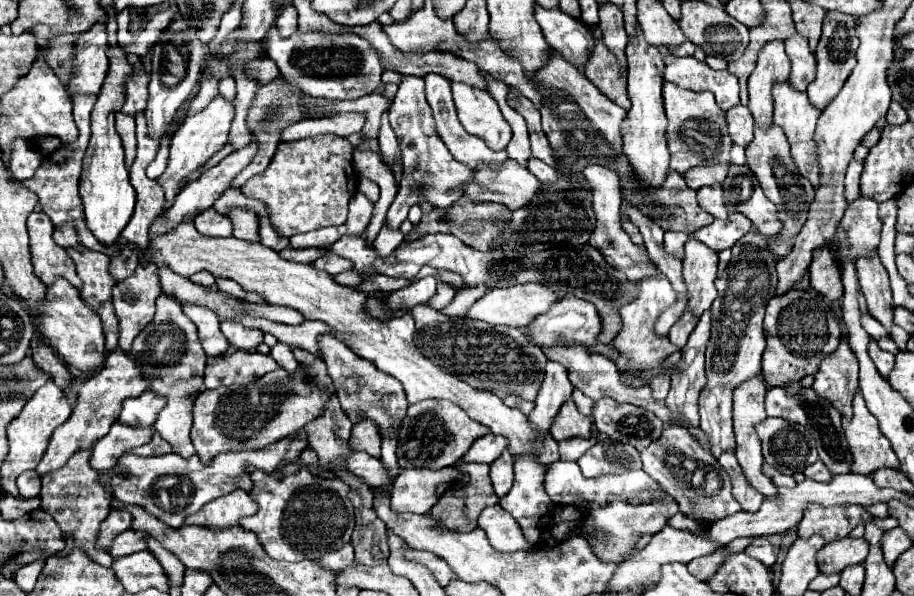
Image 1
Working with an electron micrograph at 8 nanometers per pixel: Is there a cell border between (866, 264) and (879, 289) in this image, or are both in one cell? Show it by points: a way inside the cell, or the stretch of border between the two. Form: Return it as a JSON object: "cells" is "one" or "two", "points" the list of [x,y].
{"cells":"one","points":[[868,279]]}

